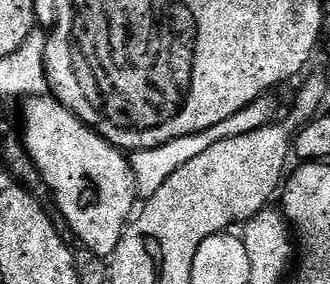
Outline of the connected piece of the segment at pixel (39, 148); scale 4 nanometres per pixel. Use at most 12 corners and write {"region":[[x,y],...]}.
{"region":[[53,96],[26,152],[70,229],[110,258],[139,200],[130,158]]}

